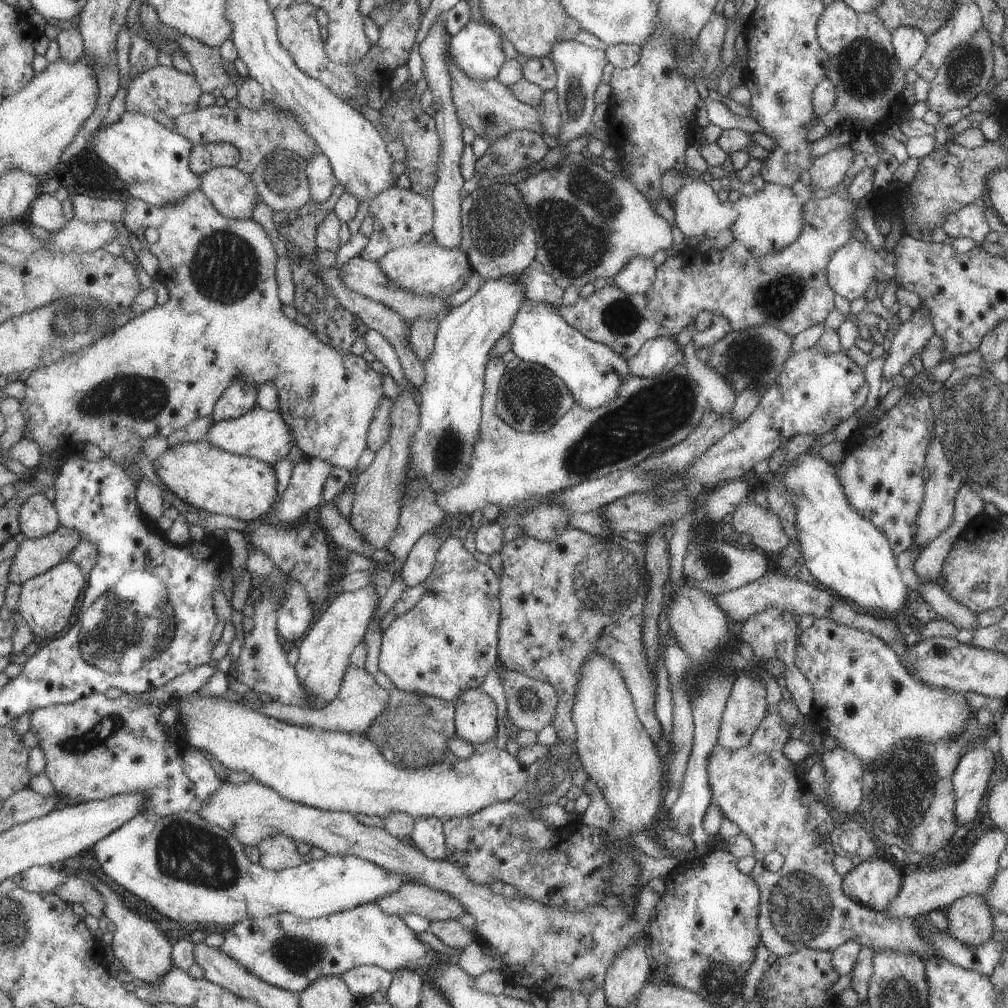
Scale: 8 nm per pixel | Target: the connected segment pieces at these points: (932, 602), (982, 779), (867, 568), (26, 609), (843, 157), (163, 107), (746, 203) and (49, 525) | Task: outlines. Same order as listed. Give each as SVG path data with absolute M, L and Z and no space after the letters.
M919 581L917 592L923 602L927 603L937 613L937 616L953 624L957 629L965 629L971 634L975 628L978 628L975 614L950 598L937 583L933 581L922 583Z
M981 746L965 752L952 775L957 824L969 827L973 821L994 768L993 752L989 748Z
M815 454L797 456L784 468L784 480L790 491L798 494L796 499L796 540L799 541L801 557L809 574L827 588L835 592L844 600L857 604L861 611L875 612L883 617L893 618L902 612L905 606L905 590L907 586L901 580L901 572L895 566L895 556L891 552L887 538L871 521L861 517L856 510L851 508L843 492L835 468L823 462Z
M64 561L47 573L23 584L19 611L29 622L38 642L51 640L70 626L73 610L77 606L75 600L79 598L79 592L85 584L87 584L87 578L84 576L83 569L72 561Z
M849 140L844 141L841 146L812 160L807 171L813 187L827 190L843 179L854 152L849 148L848 142Z
M154 65L131 79L131 84L128 85L127 94L125 94L125 111L153 116L160 116L162 113L173 118L197 109L197 101L201 94L202 91L194 76L178 72L174 67L166 68Z
M765 183L762 190L753 192L749 196L741 196L731 204L735 212L733 224L728 229L731 236L743 244L755 258L780 252L785 246L792 244L803 231L801 224L801 204L789 192L789 187Z
M44 493L30 496L20 511L20 530L27 539L39 539L57 531L62 526L54 501Z

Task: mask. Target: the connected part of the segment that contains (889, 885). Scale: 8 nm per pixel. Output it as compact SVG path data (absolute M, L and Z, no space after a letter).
M887 855L863 859L843 874L845 897L871 911L883 911L897 896L903 876Z

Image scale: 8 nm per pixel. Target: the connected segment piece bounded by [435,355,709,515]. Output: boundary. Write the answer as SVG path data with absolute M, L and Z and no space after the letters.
M491 355L488 361L488 365L485 368L485 385L484 385L484 417L480 420L479 439L476 441L476 445L473 448L472 461L468 469L468 475L465 479L455 487L451 489L447 488L443 493L436 496L436 504L442 509L444 514L463 513L470 515L474 510L481 509L486 504L493 504L498 508L513 508L517 503L528 499L529 496L544 496L549 492L559 491L563 488L575 487L583 480L597 479L606 475L609 475L612 471L619 471L628 467L637 465L641 460L644 460L647 456L653 455L665 451L684 440L696 427L700 424L701 418L709 411L707 409L708 401L706 397L700 392L699 385L692 378L688 369L684 365L676 365L667 372L657 374L650 378L635 377L629 374L628 378L623 382L620 390L616 393L616 398L612 399L609 403L604 403L601 407L595 409L582 408L576 401L574 404L557 420L556 424L553 424L548 430L544 432L523 433L522 431L513 431L507 424L504 424L495 413L495 404L497 403L496 395L499 389L499 382L503 377L506 370L506 364L498 355Z

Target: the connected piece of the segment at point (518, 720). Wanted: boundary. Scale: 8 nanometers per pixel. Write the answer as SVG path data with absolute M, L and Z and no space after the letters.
M505 668L499 676L506 701L506 716L517 731L537 734L552 723L558 697L551 685Z

